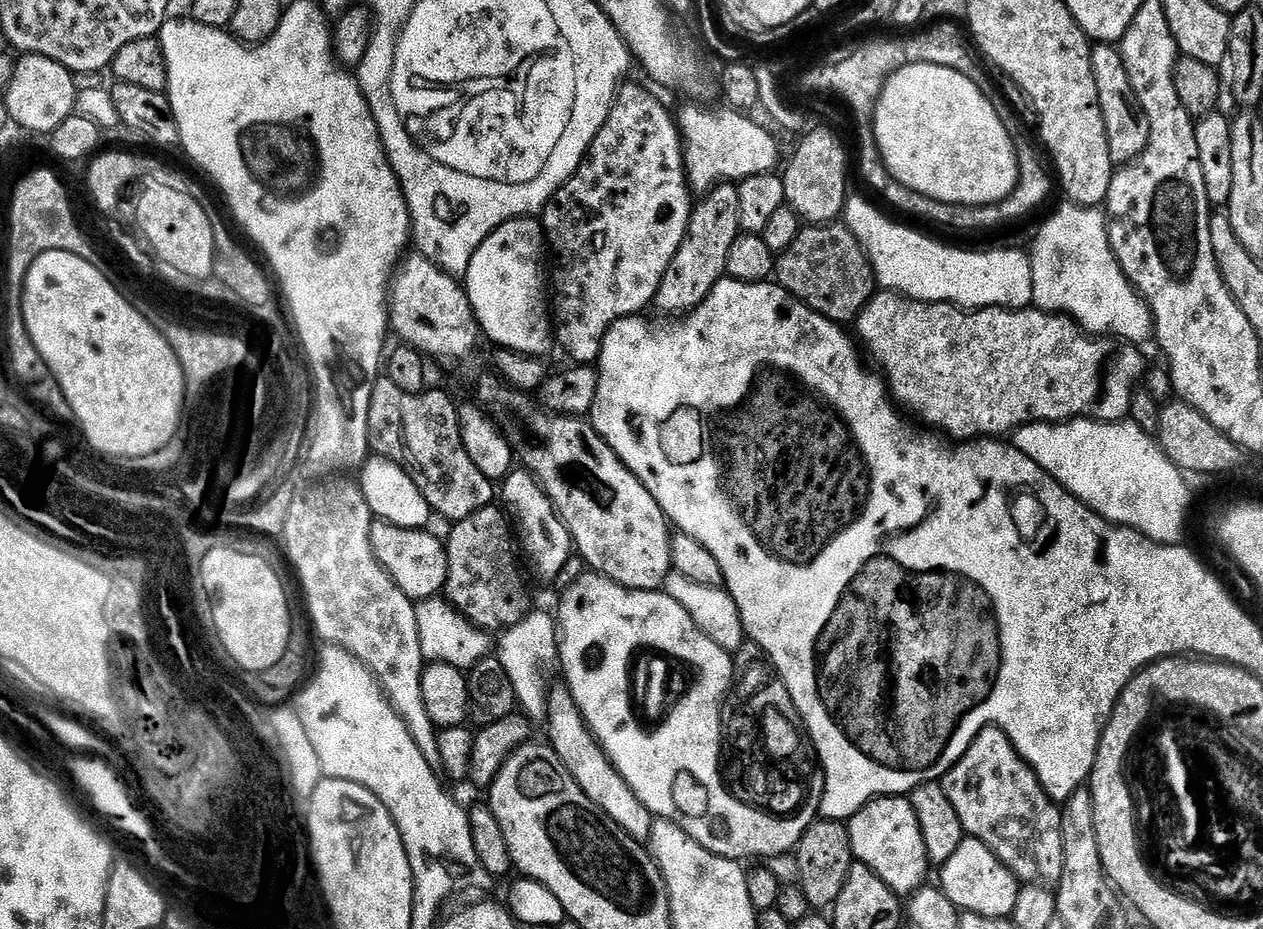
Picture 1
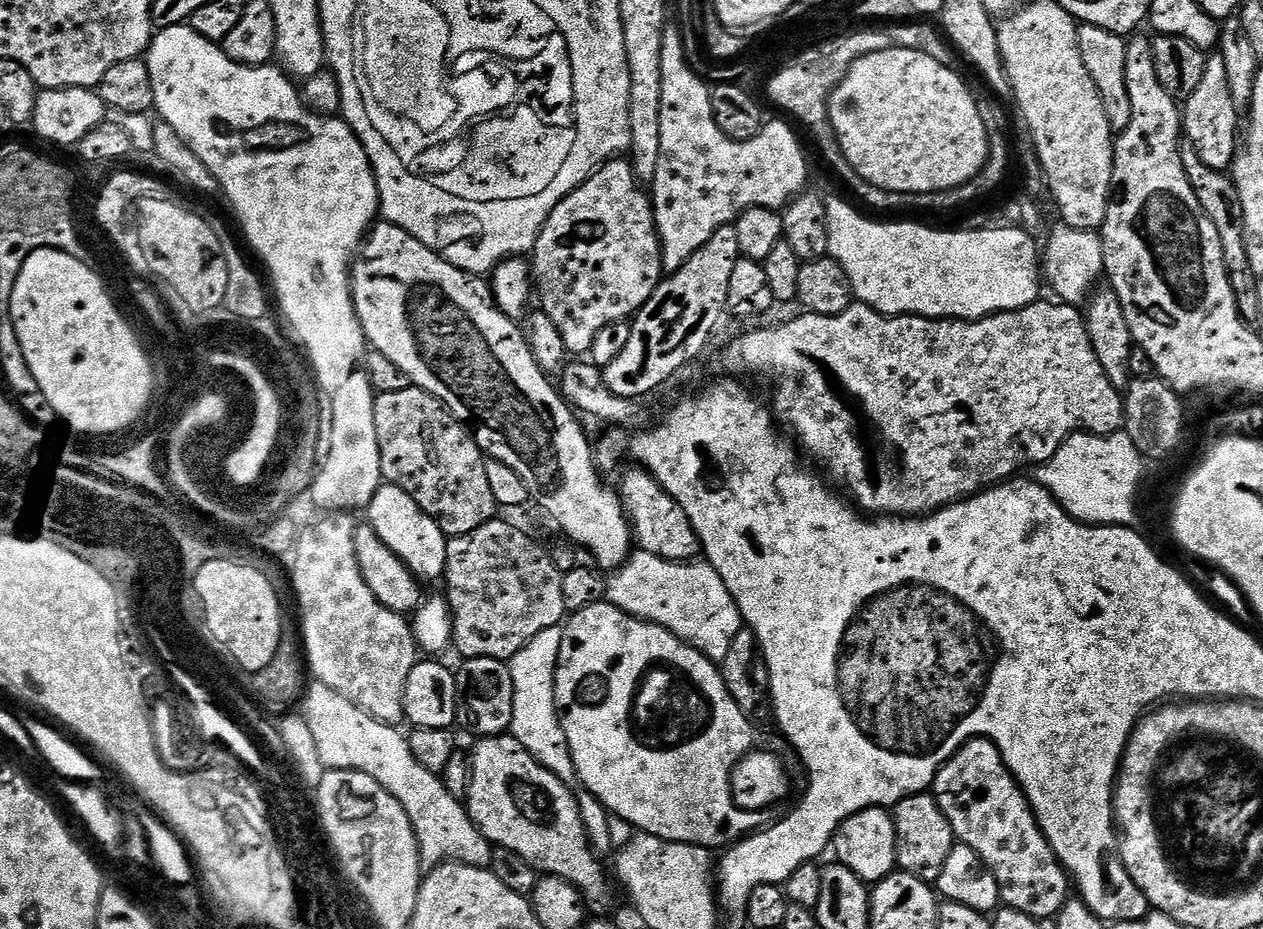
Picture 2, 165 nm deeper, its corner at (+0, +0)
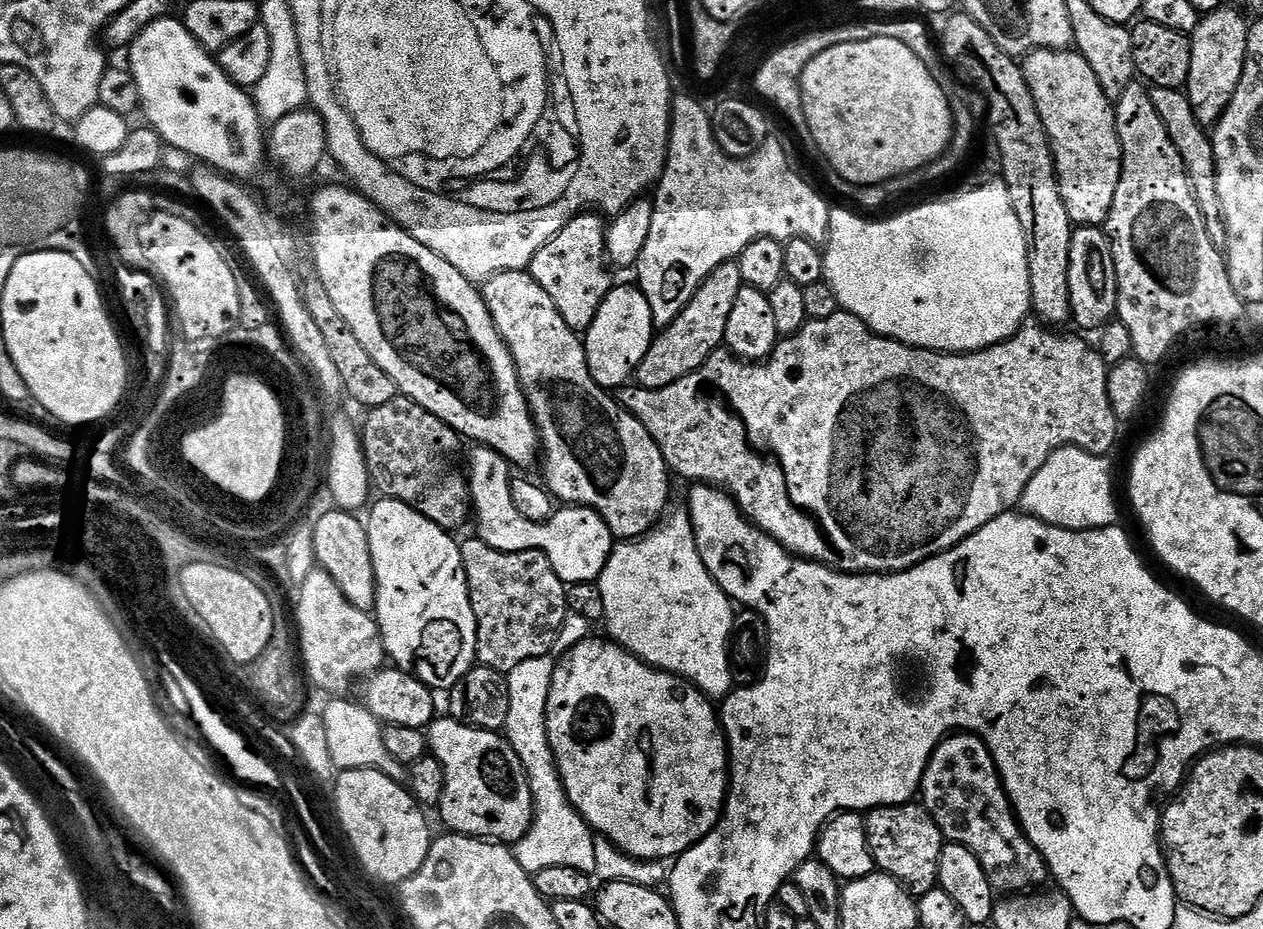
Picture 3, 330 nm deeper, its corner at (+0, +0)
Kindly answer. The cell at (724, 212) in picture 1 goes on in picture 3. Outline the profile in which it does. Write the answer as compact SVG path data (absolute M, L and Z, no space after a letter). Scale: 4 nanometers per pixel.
M739 263L718 266L718 270L714 270L696 291L682 314L678 314L678 318L674 318L674 322L655 337L646 358L642 358L635 370L635 383L641 388L665 388L698 371L724 344L726 321L730 318L730 310L734 310L734 300L742 287L745 283Z

